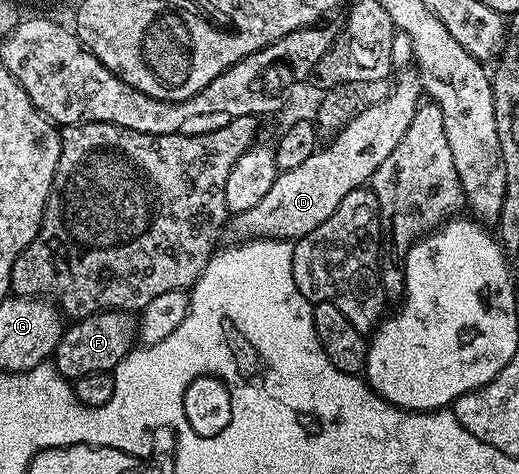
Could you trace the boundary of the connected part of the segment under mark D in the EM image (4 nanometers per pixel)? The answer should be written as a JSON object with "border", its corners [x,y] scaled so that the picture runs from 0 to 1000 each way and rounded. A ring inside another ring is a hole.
{"border":[[[802,150],[773,152],[765,160],[765,171],[757,177],[757,188],[750,196],[721,209],[717,217],[701,222],[672,253],[661,270],[655,272],[640,291],[628,312],[613,310],[595,333],[586,335],[584,346],[566,357],[536,361],[534,373],[522,388],[520,401],[501,420],[499,430],[484,443],[470,443],[466,449],[451,454],[439,466],[439,487],[449,487],[457,502],[509,502],[513,506],[553,506],[570,511],[582,506],[607,477],[622,477],[638,451],[645,451],[645,435],[676,409],[676,401],[701,397],[717,382],[723,359],[738,350],[738,333],[769,308],[776,283],[784,283],[784,266],[800,249],[807,226],[807,213],[813,209],[811,171],[803,167]]]}

